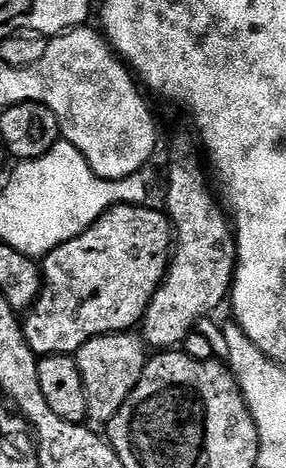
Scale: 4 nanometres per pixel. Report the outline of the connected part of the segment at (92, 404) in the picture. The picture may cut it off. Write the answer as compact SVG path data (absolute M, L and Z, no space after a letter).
M134 331L105 333L103 337L93 337L88 343L81 345L76 360L86 396L86 417L108 423L114 418L124 399L128 399L144 371L148 360L148 346Z

